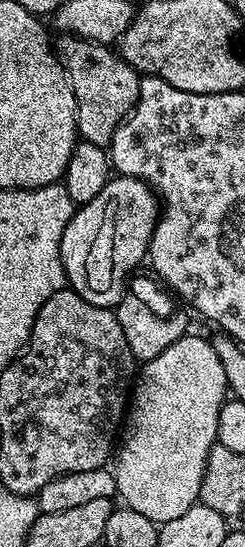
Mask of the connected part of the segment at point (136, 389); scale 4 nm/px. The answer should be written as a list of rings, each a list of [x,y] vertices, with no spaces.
[[[193,334],[181,336],[179,340],[172,342],[172,346],[168,346],[168,350],[164,350],[164,354],[156,354],[156,358],[145,361],[141,365],[140,371],[136,376],[136,383],[132,388],[132,399],[128,404],[128,415],[125,417],[124,427],[120,432],[120,443],[116,448],[116,459],[112,464],[112,471],[118,487],[117,495],[126,499],[123,500],[125,507],[144,514],[144,518],[148,518],[153,524],[161,526],[172,522],[172,518],[180,518],[180,514],[184,514],[184,510],[188,510],[192,505],[199,503],[198,495],[200,494],[200,486],[202,485],[204,470],[208,462],[208,454],[214,449],[218,439],[220,410],[227,399],[228,389],[224,378],[224,366],[220,364],[220,358],[216,356],[213,343],[209,339],[205,340],[202,336],[193,336]]]

